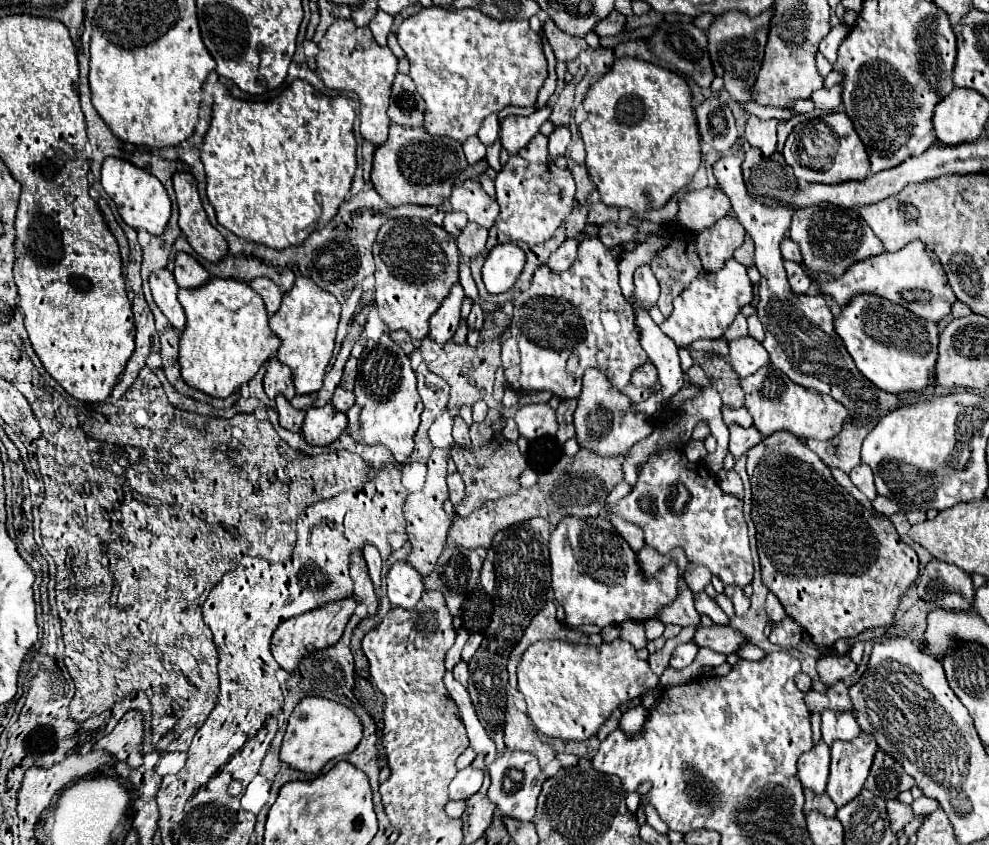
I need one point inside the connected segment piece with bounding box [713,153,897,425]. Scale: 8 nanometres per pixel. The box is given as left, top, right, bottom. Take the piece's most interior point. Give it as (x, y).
(800, 338)

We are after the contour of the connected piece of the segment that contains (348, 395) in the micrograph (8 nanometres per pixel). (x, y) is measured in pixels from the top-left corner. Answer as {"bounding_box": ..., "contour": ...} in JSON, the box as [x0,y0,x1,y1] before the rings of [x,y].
{"bounding_box":[331,387,355,411],"contour":[[[339,387],[339,389],[335,389],[331,403],[335,405],[335,409],[347,411],[347,409],[351,409],[351,405],[355,405],[355,393],[353,393],[353,391],[347,391],[347,389],[343,389],[343,387]]]}

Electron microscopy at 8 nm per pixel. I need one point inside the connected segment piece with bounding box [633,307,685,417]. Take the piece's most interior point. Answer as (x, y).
(662, 352)

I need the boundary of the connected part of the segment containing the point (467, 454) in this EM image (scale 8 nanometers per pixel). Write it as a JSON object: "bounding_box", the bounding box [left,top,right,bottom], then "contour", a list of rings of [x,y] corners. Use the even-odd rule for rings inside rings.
{"bounding_box":[451,409,527,517],"contour":[[[489,409],[487,419],[483,423],[473,423],[471,425],[471,449],[463,449],[459,445],[455,445],[451,449],[453,461],[455,461],[463,481],[467,485],[467,495],[465,495],[463,503],[455,505],[455,511],[463,517],[473,513],[475,509],[479,509],[489,499],[499,499],[503,495],[515,493],[519,489],[519,475],[527,467],[525,457],[521,455],[517,445],[503,439],[503,435],[501,435],[501,429],[505,425],[503,415],[501,413],[491,413],[491,411],[499,411],[499,409]],[[481,485],[483,485],[483,493],[481,493]]]}

